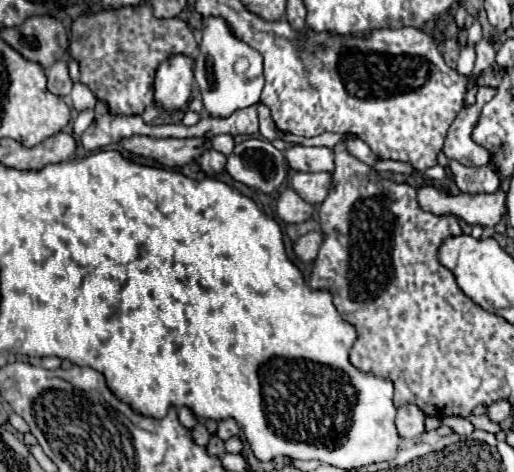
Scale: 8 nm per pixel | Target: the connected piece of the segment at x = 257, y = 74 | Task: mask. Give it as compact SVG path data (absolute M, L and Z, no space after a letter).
M203 17L201 33L199 57L195 59L195 81L199 83L205 111L211 117L225 119L237 109L257 105L265 83L261 53L239 41L223 17Z

